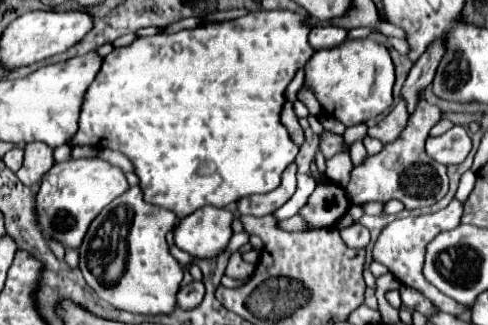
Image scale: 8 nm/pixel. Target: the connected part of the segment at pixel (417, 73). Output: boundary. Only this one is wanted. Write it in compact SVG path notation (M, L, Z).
M439 37L439 39L435 39L429 47L427 47L427 51L413 63L413 67L411 67L411 73L409 73L409 77L407 77L407 81L405 81L405 85L403 85L403 89L401 89L401 95L403 95L403 99L407 101L407 109L409 109L409 113L415 109L415 105L417 105L417 93L421 91L421 89L425 89L431 81L433 81L433 77L435 77L435 71L437 71L437 65L439 65L439 61L441 61L441 57L445 55L445 39L443 37Z

